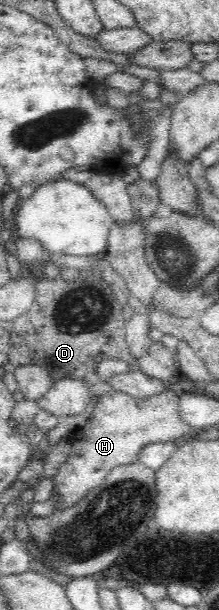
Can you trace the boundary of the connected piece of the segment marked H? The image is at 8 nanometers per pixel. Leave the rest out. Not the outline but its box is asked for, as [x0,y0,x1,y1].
[51,389,199,509]

